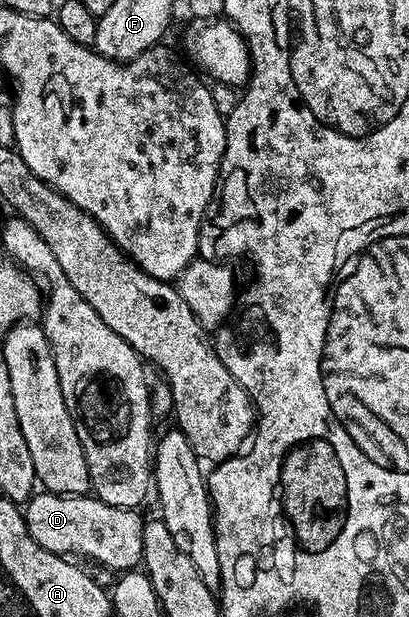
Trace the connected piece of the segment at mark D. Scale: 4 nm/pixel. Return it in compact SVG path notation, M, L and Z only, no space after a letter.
M45 490L39 491L37 495L33 497L25 505L24 515L26 517L26 525L30 531L30 537L39 544L44 550L54 552L57 556L66 558L69 557L69 552L75 552L78 556L87 556L90 560L95 560L98 564L103 564L106 568L115 568L115 573L121 574L127 570L134 570L142 564L142 525L144 523L143 517L138 517L139 513L133 508L121 508L120 506L108 506L108 502L99 500L97 496L93 494L83 494L81 496L58 496L55 492L48 492Z

